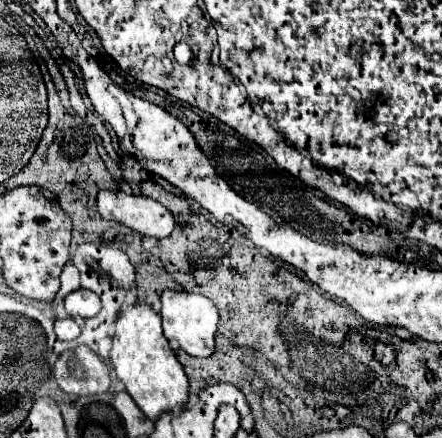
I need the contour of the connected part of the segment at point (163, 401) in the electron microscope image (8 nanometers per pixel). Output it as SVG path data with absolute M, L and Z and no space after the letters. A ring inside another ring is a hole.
M133 303L119 313L113 325L115 331L109 359L117 377L125 383L127 393L133 397L139 409L153 421L165 411L169 413L173 409L183 409L187 403L189 381L183 365L177 361L169 341L163 335L161 315L147 303Z

